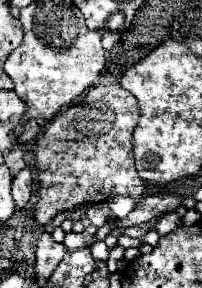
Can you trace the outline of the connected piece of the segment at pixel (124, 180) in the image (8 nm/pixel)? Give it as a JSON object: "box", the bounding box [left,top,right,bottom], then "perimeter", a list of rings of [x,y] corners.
{"box":[35,83,145,225],"perimeter":[[[119,83],[93,87],[77,103],[53,117],[35,145],[39,171],[39,201],[35,205],[37,223],[47,225],[59,211],[109,201],[113,195],[141,199],[145,181],[137,173],[131,145],[131,135],[139,117],[137,99]]]}

